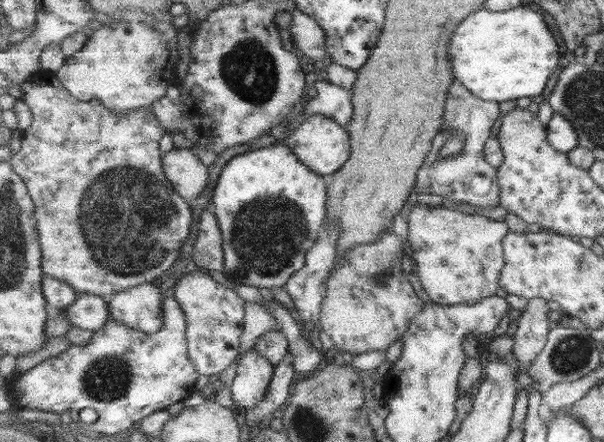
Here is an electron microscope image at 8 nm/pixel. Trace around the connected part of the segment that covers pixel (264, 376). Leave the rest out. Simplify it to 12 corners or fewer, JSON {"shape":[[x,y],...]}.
{"shape":[[247,351],[230,386],[235,404],[254,409],[266,396],[276,365]]}

